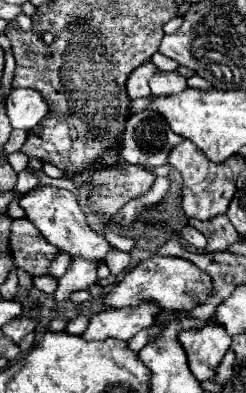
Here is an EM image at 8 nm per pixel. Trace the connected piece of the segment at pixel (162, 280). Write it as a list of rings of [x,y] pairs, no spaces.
[[[152,256],[134,270],[126,272],[126,276],[104,296],[104,304],[108,308],[124,308],[138,306],[140,300],[156,300],[164,310],[192,310],[198,304],[204,304],[206,298],[214,292],[214,280],[208,272],[200,270],[196,264],[176,256]]]

